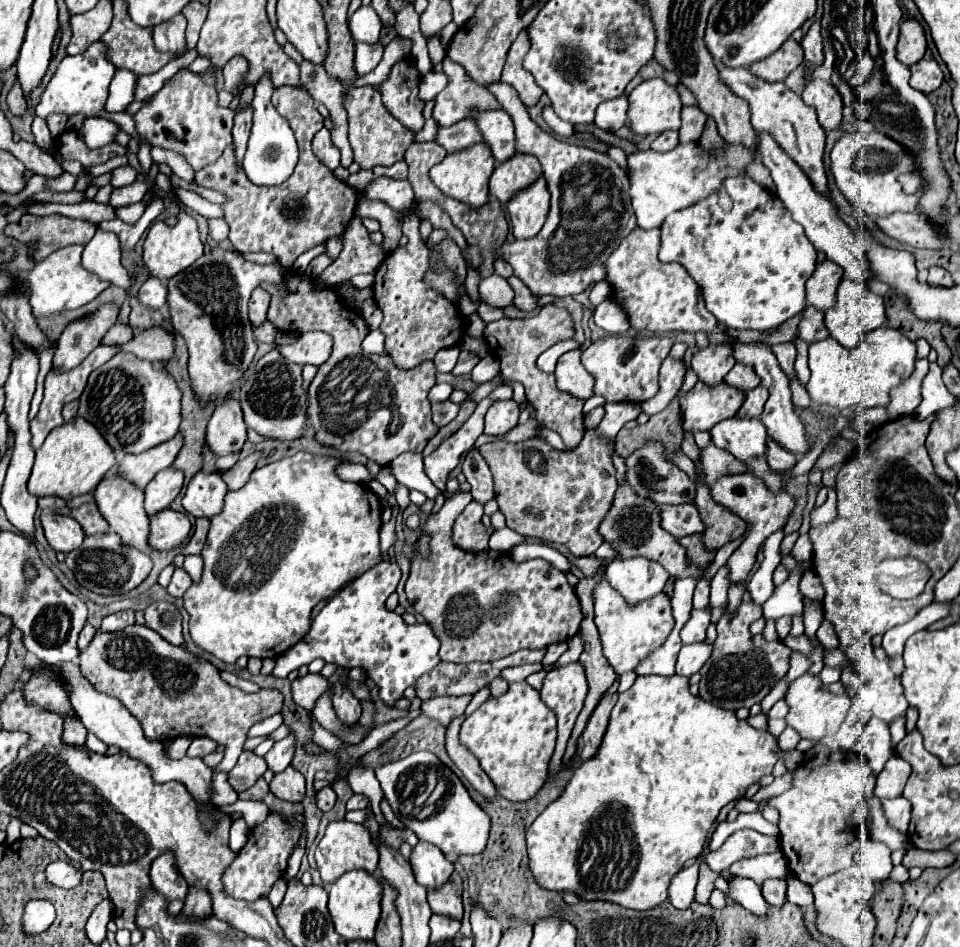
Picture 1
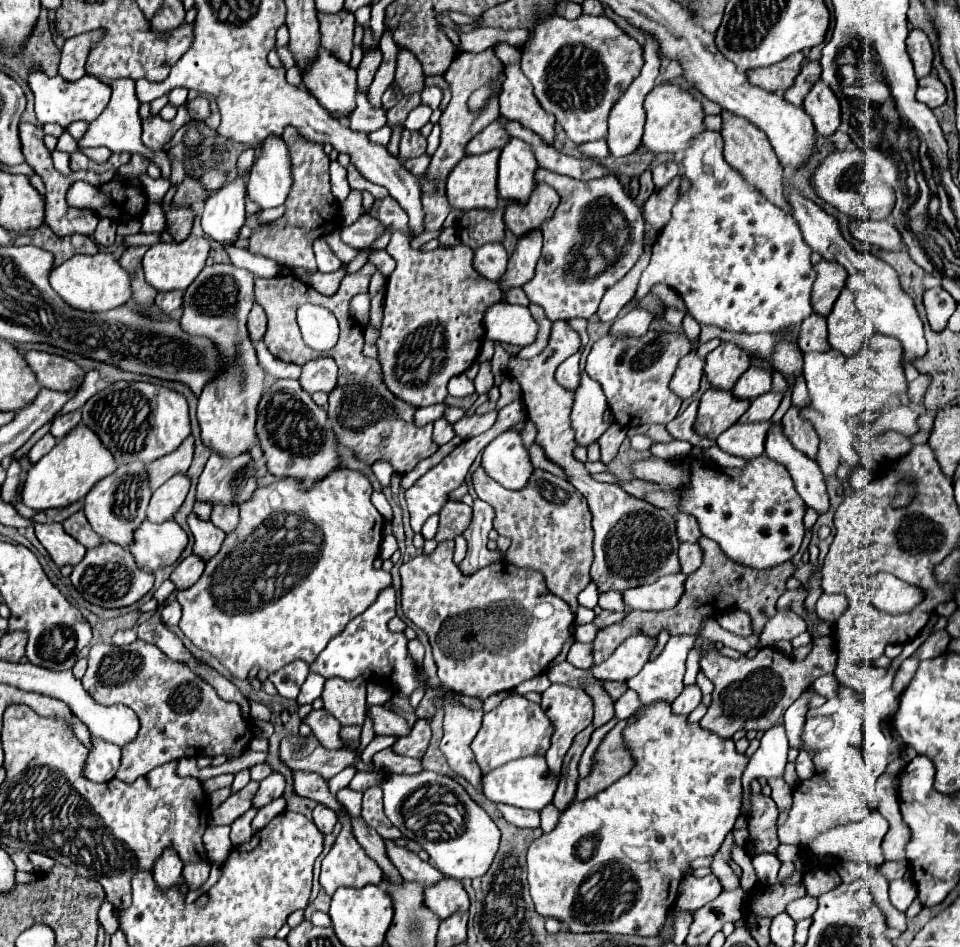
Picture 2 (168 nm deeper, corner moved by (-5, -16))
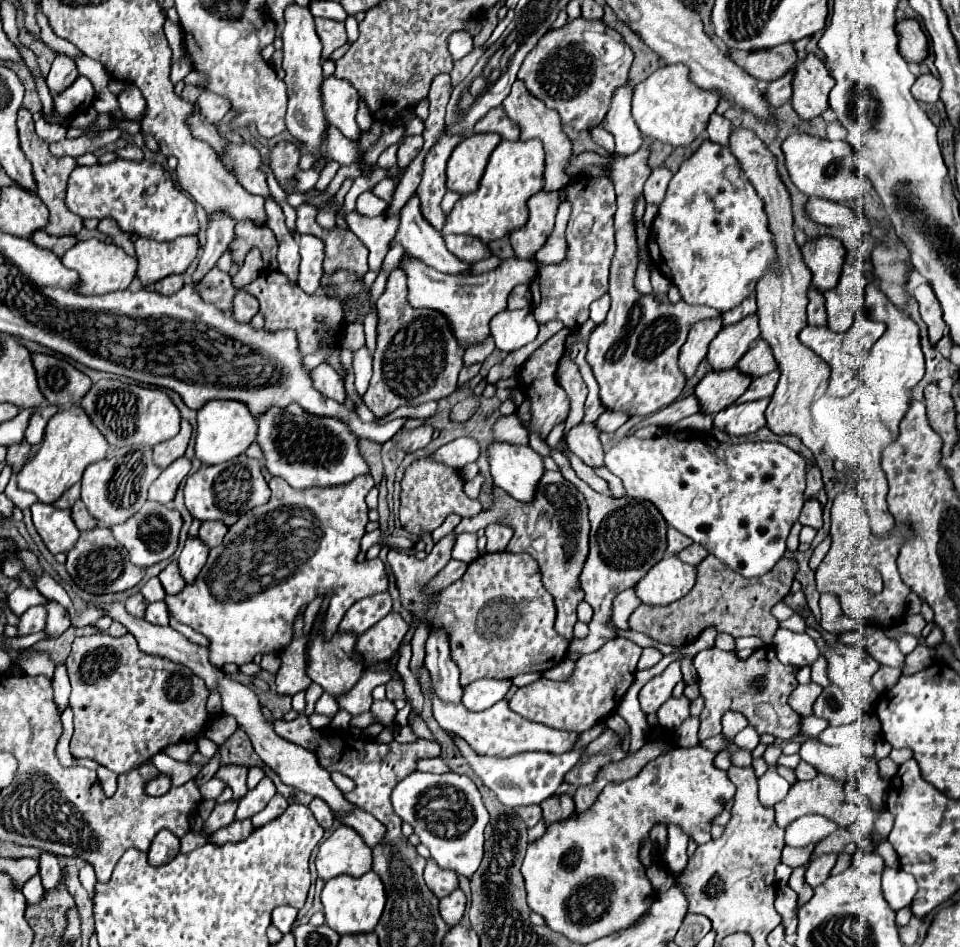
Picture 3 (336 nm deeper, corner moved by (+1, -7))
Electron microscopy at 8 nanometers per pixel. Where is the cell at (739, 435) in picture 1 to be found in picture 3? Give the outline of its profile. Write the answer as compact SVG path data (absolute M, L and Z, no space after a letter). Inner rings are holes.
M760 399L760 401L744 403L744 405L734 403L726 409L722 409L714 417L714 427L724 431L726 435L732 435L732 437L754 433L766 425L764 411L768 407L768 401L770 399Z

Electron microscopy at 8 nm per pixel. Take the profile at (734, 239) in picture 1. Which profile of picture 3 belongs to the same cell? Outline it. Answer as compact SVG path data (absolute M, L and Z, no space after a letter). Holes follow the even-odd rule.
M706 139L680 165L678 173L668 185L666 197L652 223L648 237L648 253L654 267L678 287L682 299L690 305L708 305L718 309L720 313L726 313L742 305L742 301L750 295L754 295L756 283L766 273L770 273L768 267L778 261L776 243L768 227L764 201L750 185L738 159L730 153L728 147Z

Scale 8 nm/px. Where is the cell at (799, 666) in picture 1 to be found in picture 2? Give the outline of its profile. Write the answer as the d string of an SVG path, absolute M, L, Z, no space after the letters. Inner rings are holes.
M776 724L770 728L762 740L756 754L750 758L744 774L742 774L743 799L741 816L750 813L750 789L754 778L774 778L784 776L786 766L786 754L788 754L788 740L784 734L784 726Z

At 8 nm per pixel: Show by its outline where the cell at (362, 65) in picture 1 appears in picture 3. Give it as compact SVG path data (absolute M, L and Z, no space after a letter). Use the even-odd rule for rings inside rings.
M323 157L312 166L312 171L300 171L298 173L298 185L294 187L296 193L306 193L308 189L312 189L320 177L320 171L324 168L326 159Z

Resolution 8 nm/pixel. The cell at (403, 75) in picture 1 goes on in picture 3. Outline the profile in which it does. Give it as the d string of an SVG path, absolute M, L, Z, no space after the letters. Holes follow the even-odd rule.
M408 135L404 141L398 145L398 167L410 165L410 161L422 151L422 135Z

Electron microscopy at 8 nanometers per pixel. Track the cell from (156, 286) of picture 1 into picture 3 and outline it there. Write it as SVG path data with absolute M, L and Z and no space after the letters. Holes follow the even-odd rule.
M172 275L172 277L164 277L154 287L160 295L174 295L182 289L182 285L184 285L184 277L182 275Z

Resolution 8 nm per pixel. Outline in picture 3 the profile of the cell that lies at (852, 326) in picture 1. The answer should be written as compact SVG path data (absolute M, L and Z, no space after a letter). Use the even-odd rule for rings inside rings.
M846 263L840 275L840 281L834 289L826 291L826 313L828 327L836 333L850 329L854 315L864 305L864 287L866 279L860 267Z

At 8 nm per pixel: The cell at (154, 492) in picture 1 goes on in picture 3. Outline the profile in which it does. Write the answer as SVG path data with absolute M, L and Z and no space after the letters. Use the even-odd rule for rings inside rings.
M180 457L178 461L168 465L160 473L160 477L150 485L148 501L156 501L156 503L162 503L162 505L168 505L174 499L176 489L180 485L180 481L188 475L188 471L190 471L190 461L186 457Z

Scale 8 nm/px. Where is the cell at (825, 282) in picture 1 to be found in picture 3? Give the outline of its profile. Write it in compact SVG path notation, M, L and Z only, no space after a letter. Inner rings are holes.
M834 237L808 239L802 255L806 267L812 271L812 287L820 293L834 289L846 259L844 245Z

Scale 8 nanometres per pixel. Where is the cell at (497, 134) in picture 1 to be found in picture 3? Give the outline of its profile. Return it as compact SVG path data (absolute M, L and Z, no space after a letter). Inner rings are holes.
M538 139L532 141L500 141L492 151L486 165L480 187L472 195L462 195L458 205L446 217L442 235L474 235L484 243L504 237L512 229L526 223L526 199L542 189L542 171L544 171L544 149Z

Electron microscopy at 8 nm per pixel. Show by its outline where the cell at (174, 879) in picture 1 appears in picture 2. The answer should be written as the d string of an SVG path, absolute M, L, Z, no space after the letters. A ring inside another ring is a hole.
M166 848L162 852L162 856L156 860L154 868L152 868L152 874L154 874L154 880L160 888L170 888L174 884L184 884L182 882L182 860L176 856L176 852L172 852L170 848Z

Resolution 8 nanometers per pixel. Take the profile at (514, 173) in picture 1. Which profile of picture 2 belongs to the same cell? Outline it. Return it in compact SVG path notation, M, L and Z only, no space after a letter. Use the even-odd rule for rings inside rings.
M536 184L528 204L508 204L506 212L504 212L504 222L508 226L508 230L516 236L522 238L532 230L540 230L544 220L548 220L548 216L552 216L552 212L556 210L560 196L554 192L552 186L548 184Z

